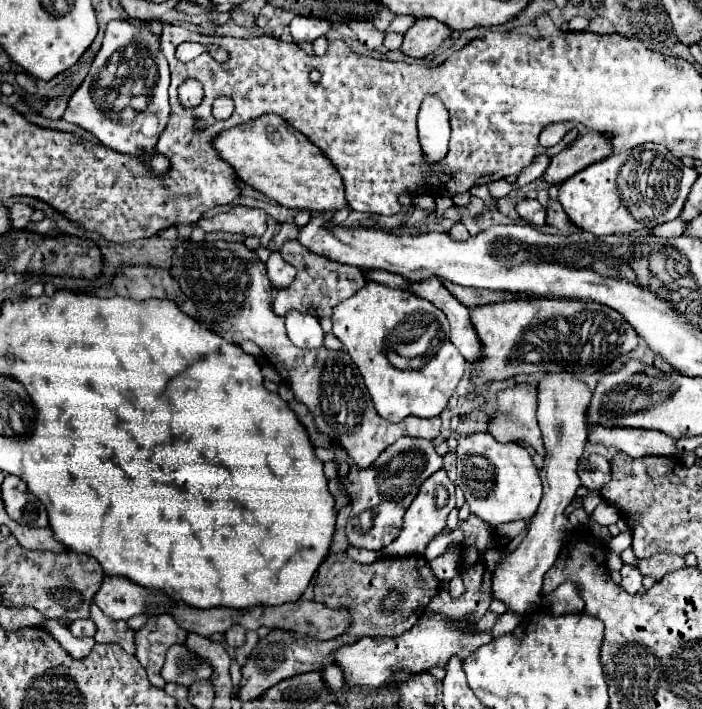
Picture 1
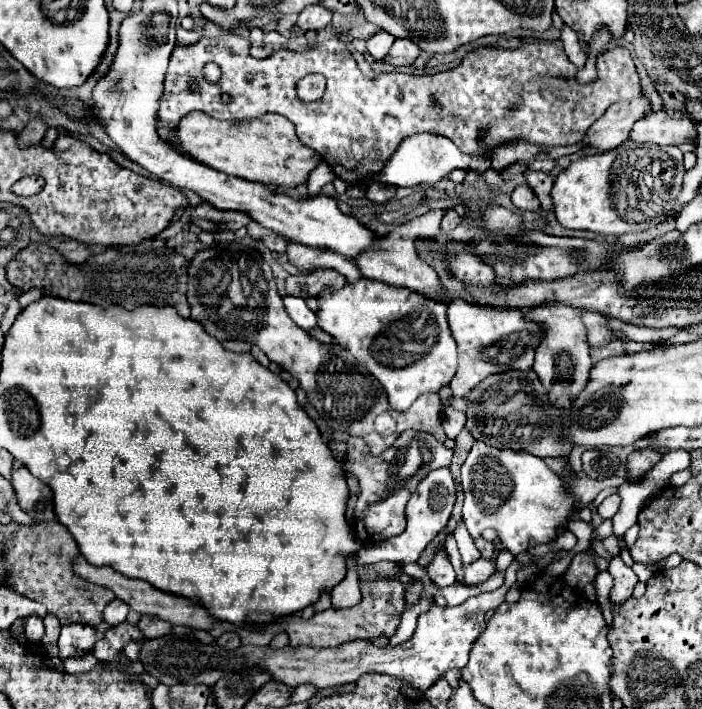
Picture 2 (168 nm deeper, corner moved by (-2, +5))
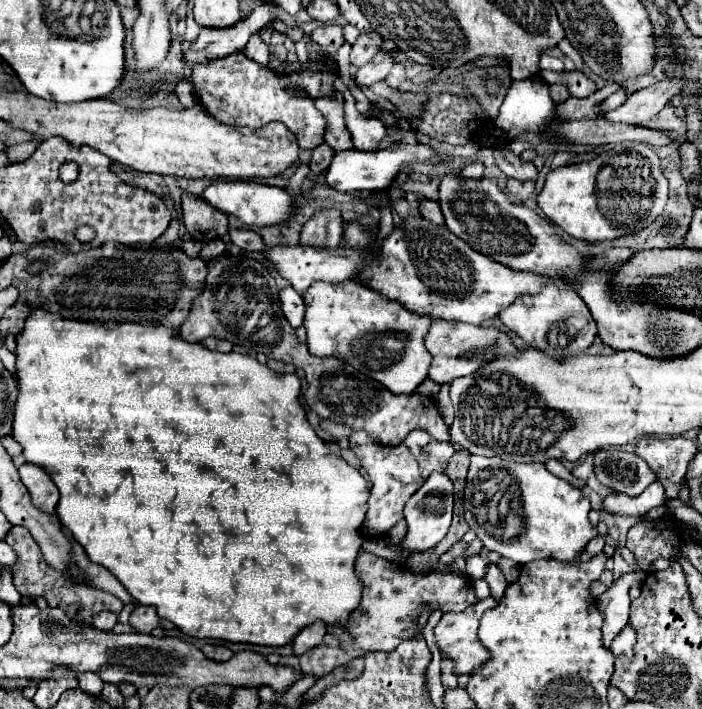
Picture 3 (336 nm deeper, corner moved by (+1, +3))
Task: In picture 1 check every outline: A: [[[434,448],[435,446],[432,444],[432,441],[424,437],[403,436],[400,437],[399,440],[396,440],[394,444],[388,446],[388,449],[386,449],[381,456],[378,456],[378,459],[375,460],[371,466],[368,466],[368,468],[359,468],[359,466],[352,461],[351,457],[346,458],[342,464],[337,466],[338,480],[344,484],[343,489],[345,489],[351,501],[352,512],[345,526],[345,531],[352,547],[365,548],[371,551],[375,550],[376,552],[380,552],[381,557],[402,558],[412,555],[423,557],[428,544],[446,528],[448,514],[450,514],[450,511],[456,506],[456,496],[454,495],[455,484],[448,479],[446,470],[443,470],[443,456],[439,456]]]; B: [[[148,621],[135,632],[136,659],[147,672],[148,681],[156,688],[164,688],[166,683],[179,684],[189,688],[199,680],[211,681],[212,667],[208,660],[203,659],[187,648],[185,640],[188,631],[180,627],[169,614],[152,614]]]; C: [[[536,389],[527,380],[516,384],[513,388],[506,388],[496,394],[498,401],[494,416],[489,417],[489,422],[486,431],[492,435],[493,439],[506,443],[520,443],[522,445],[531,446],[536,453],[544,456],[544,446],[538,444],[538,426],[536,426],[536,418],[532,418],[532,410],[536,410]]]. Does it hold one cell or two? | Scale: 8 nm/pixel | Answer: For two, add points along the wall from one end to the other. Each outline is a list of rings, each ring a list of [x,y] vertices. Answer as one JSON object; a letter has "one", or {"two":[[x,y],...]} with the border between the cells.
{"A":{"two":[[442,469],[435,471],[419,487],[403,514],[399,532],[392,541],[379,551]]},"B":{"two":[[184,643],[174,643],[165,652],[159,674],[166,682]]},"C":"one"}

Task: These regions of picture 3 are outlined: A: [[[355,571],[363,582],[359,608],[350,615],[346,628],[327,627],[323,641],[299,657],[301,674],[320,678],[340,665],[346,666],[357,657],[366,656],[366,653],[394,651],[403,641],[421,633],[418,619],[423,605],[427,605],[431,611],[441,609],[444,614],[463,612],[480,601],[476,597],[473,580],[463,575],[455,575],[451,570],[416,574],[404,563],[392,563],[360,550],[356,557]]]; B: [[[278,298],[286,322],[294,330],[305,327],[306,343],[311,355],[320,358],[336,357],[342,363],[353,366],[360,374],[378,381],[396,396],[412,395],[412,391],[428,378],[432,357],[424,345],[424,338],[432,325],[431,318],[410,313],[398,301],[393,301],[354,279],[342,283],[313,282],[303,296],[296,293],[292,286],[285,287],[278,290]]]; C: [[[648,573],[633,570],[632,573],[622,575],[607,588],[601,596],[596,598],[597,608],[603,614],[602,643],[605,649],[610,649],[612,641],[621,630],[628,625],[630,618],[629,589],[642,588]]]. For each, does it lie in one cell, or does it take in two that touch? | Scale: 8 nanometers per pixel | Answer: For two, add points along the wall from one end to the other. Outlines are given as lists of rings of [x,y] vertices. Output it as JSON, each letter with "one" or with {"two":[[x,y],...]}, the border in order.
{"A":"one","B":{"two":[[302,296],[304,305],[303,325]]},"C":"one"}

